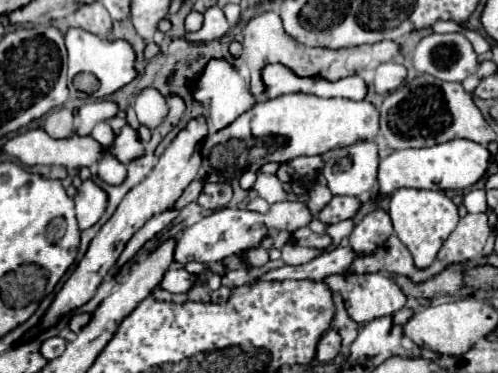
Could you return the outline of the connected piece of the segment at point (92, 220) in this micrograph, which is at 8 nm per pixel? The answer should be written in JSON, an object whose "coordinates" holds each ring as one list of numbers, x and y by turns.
{"coordinates":[[93,179,83,181,83,185,79,187,75,195,75,211,77,211,79,229,89,229,101,219,107,207,107,199,109,199,107,193]]}

